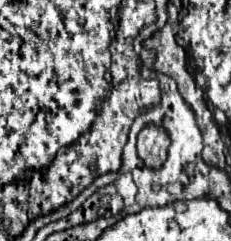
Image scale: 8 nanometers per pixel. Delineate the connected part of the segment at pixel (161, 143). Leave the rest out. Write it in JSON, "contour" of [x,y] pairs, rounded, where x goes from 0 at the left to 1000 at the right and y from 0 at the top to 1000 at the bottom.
{"contour":[[[632,523],[597,556],[597,647],[641,697],[684,705],[719,672],[727,606],[736,606],[727,556],[675,523]]]}

